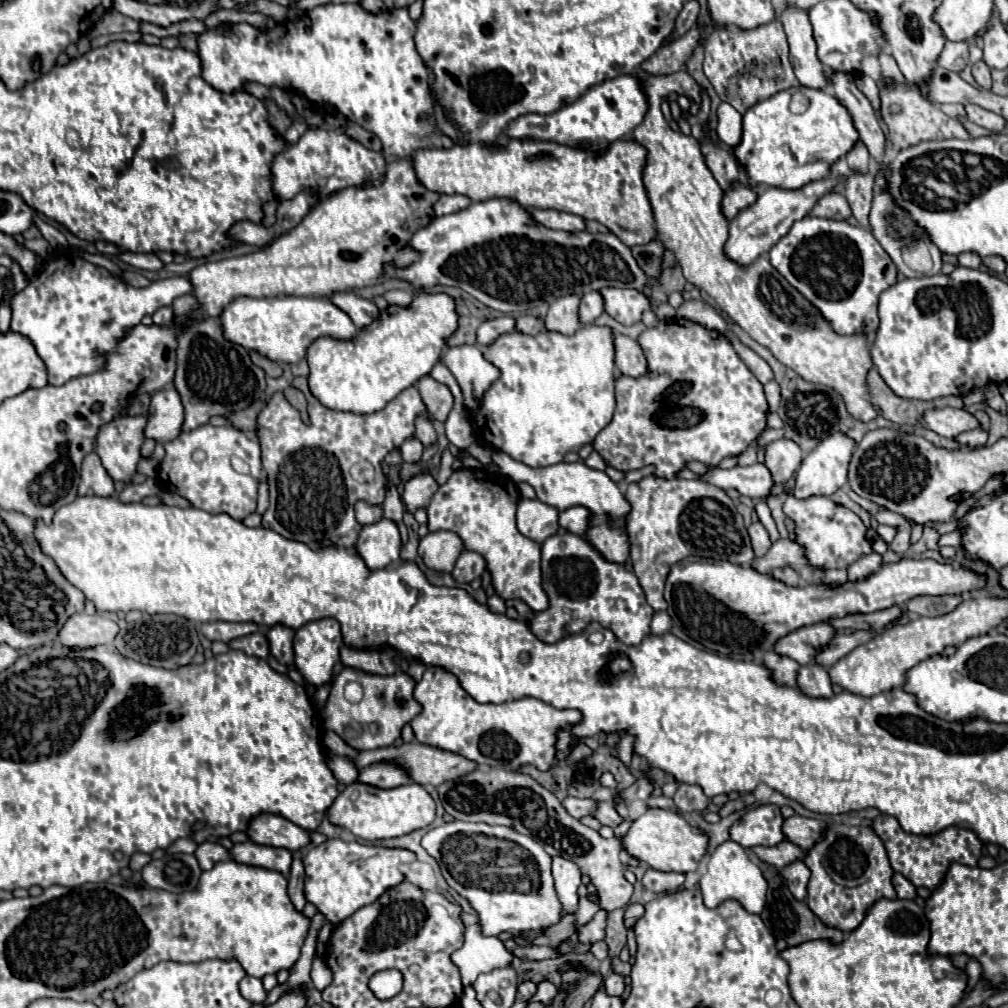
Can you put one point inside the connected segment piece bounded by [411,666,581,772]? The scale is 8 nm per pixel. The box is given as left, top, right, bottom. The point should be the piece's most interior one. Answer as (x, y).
(509, 735)

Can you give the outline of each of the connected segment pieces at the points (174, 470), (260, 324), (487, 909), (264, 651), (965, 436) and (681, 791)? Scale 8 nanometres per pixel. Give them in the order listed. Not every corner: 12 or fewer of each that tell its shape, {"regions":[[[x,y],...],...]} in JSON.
{"regions":[[[203,424],[165,442],[159,486],[209,514],[255,512],[261,446]],[[237,298],[227,340],[275,362],[299,362],[321,336],[357,328],[331,300]],[[453,820],[421,844],[485,936],[547,928],[551,856],[503,826]],[[263,632],[229,642],[229,648],[267,658],[269,644]],[[987,430],[963,432],[955,440],[967,448],[987,442]],[[679,784],[673,800],[683,814],[705,810],[709,798],[691,784]]]}

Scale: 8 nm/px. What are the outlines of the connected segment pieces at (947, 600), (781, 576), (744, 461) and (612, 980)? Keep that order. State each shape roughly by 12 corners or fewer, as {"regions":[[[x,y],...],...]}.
{"regions":[[[915,596],[907,610],[941,616],[955,610],[961,596]],[[775,568],[771,576],[787,586],[799,586],[793,568]],[[759,442],[751,444],[745,452],[739,454],[741,466],[757,462]],[[611,972],[605,980],[609,996],[621,996],[625,990],[623,976]]]}

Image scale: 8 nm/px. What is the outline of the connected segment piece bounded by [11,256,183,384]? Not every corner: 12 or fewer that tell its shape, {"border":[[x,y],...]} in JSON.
{"border":[[49,258],[11,298],[11,330],[49,382],[103,368],[127,328],[183,296]]}

